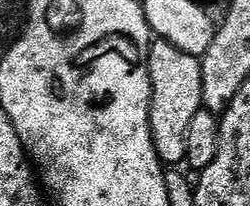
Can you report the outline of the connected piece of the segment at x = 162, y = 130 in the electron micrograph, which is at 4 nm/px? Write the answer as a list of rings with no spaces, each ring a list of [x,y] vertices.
[[[155,38],[150,44],[148,69],[152,85],[152,97],[150,98],[152,141],[156,145],[158,158],[163,164],[178,165],[186,158],[188,125],[192,125],[192,117],[196,117],[196,113],[203,110],[202,60],[199,56],[189,55],[176,49],[176,45]]]

